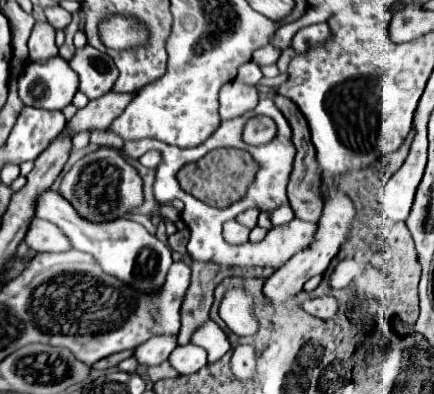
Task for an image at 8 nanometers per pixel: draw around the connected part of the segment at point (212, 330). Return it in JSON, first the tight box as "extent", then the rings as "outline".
{"extent":[191,320,231,364],"outline":[[[209,320],[207,324],[203,324],[191,338],[191,342],[195,346],[201,346],[207,350],[209,354],[209,364],[215,364],[223,358],[223,354],[231,348],[229,346],[229,340],[227,340],[227,334],[213,322]]]}

